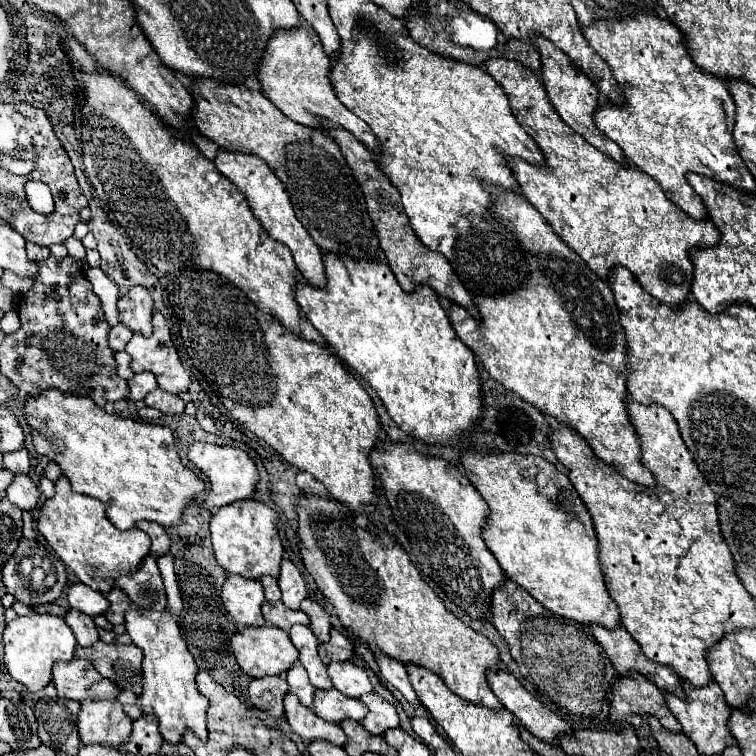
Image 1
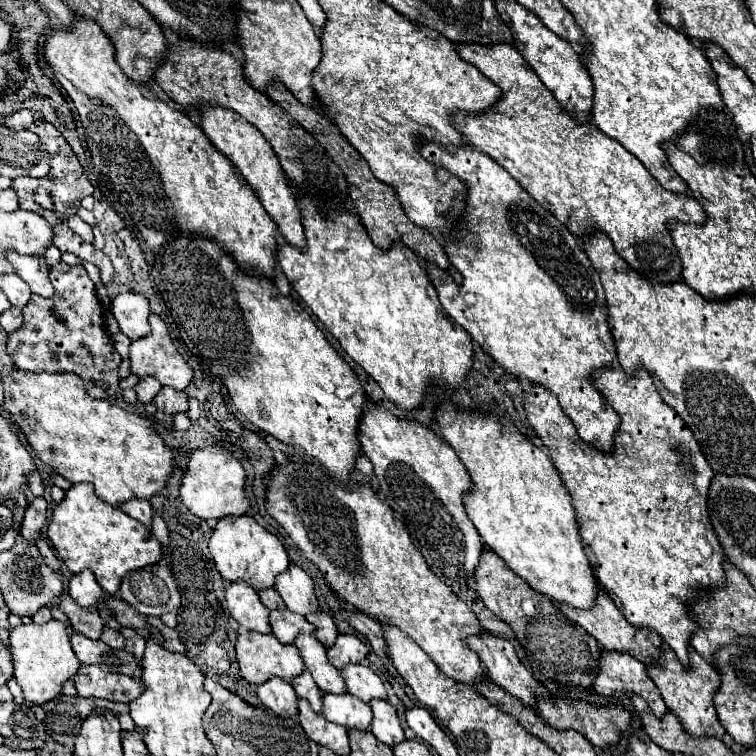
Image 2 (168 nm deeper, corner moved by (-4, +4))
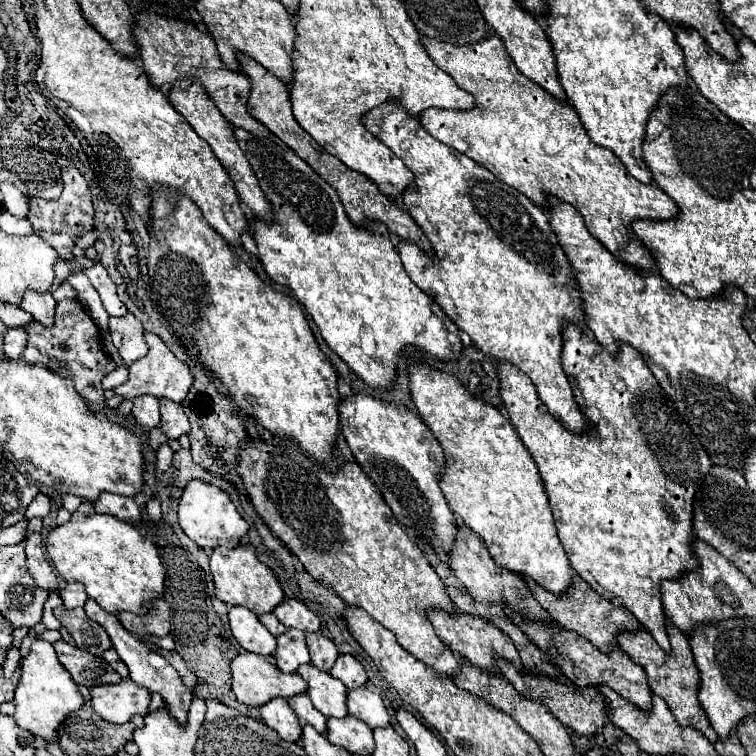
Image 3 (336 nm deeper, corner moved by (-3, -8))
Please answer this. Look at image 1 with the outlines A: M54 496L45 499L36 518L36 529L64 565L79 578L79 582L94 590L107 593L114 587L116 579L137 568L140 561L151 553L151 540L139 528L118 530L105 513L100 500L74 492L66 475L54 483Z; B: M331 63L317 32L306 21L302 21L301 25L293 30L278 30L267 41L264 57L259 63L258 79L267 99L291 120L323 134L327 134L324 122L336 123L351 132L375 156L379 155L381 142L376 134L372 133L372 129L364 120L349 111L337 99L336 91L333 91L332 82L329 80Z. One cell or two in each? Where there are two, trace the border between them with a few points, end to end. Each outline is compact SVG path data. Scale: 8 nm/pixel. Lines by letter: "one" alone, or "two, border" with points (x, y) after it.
A: one
B: one

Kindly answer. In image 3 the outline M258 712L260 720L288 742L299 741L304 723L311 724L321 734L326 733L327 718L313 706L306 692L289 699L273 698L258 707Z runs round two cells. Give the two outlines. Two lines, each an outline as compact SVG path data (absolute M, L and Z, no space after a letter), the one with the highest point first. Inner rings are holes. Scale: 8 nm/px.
M306 692L291 696L291 698L287 699L287 702L292 711L295 711L295 714L299 717L300 723L311 724L317 732L326 733L327 718L313 706Z
M273 698L267 704L258 707L258 712L260 720L275 730L283 740L299 741L303 724L300 723L295 711L292 711L286 698Z

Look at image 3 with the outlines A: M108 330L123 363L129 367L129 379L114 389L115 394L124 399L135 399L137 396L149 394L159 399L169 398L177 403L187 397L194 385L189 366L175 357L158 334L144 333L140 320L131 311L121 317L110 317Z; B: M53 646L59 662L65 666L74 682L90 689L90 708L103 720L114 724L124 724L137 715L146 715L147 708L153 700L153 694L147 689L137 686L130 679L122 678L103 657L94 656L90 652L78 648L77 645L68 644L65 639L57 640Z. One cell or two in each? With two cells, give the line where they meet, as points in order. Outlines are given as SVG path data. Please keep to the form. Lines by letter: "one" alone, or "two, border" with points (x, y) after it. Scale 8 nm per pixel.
A: two, border (144, 333), (143, 337), (147, 345), (146, 354), (128, 366)
B: two, border (124, 679), (117, 683), (99, 684), (89, 688)

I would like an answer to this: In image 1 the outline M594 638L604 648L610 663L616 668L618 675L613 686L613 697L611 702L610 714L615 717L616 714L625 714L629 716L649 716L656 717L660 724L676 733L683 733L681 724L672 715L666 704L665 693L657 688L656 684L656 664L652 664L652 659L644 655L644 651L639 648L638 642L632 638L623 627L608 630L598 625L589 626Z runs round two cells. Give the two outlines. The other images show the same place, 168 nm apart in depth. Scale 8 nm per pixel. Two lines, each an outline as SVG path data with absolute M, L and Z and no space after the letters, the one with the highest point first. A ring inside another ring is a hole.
M598 625L589 626L594 638L604 648L618 675L630 676L637 672L648 681L656 682L656 664L644 655L638 642L623 627L608 630Z
M637 672L630 676L617 675L615 682L610 708L612 717L616 714L625 714L626 718L633 715L656 717L667 730L683 733L681 724L666 704L665 693L656 684Z

